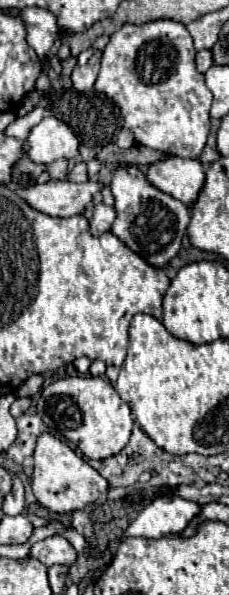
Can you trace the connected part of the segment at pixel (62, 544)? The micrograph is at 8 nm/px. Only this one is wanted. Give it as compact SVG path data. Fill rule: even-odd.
M50 536L42 542L36 542L30 550L30 556L38 558L46 566L54 566L54 564L70 566L76 562L78 552L64 536Z

